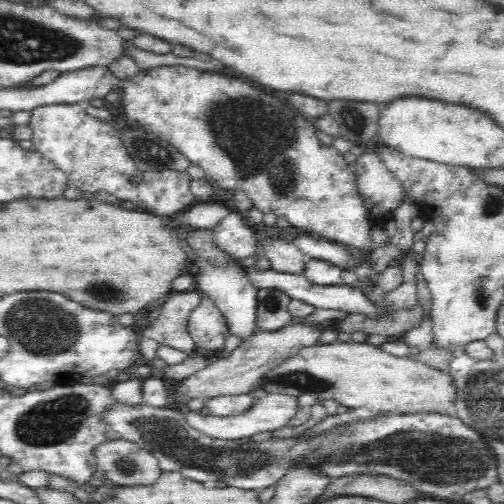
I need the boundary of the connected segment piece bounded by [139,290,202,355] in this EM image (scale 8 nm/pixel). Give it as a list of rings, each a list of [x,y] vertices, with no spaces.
[[[175,292],[170,295],[160,307],[160,313],[139,333],[141,338],[151,338],[160,345],[192,353],[194,346],[186,323],[191,312],[201,300],[200,292]]]

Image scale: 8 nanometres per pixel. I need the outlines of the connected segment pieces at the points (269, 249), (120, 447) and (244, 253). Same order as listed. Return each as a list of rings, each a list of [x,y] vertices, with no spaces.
[[[268,239],[263,243],[264,258],[270,263],[270,269],[284,274],[300,274],[303,272],[305,263],[302,261],[304,254],[293,243],[286,240]]]
[[[123,438],[108,439],[94,448],[96,470],[105,474],[104,481],[111,486],[148,486],[154,484],[163,470],[159,467],[156,457],[147,450]]]
[[[230,213],[214,227],[214,243],[218,249],[242,259],[256,254],[258,243],[249,221],[241,213]]]

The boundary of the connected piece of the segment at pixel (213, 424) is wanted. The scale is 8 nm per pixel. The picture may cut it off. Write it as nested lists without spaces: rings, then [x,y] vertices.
[[[266,393],[266,395],[256,398],[254,404],[252,404],[248,410],[244,410],[242,414],[214,417],[205,413],[197,414],[194,411],[188,411],[184,415],[192,428],[199,430],[202,434],[210,438],[238,441],[240,438],[251,437],[254,436],[254,434],[260,434],[260,432],[272,432],[276,430],[276,428],[286,426],[287,422],[291,418],[294,418],[298,410],[298,405],[298,397],[296,396],[290,394]]]

